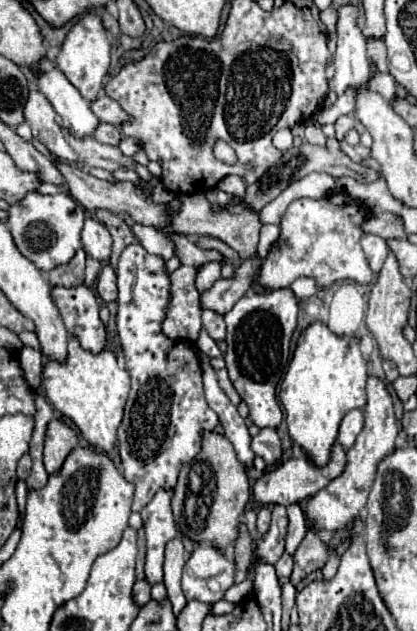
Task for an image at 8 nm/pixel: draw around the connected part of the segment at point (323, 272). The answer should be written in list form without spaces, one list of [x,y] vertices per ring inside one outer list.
[[[334,192],[326,198],[298,198],[294,200],[280,220],[280,236],[272,244],[268,256],[260,270],[260,284],[272,290],[290,286],[296,278],[308,276],[316,282],[320,290],[330,288],[340,280],[354,280],[358,284],[370,284],[374,272],[370,270],[366,258],[372,266],[380,268],[388,254],[388,244],[384,238],[374,234],[362,236],[362,224],[366,222],[368,212],[358,198],[348,196],[346,192]]]

